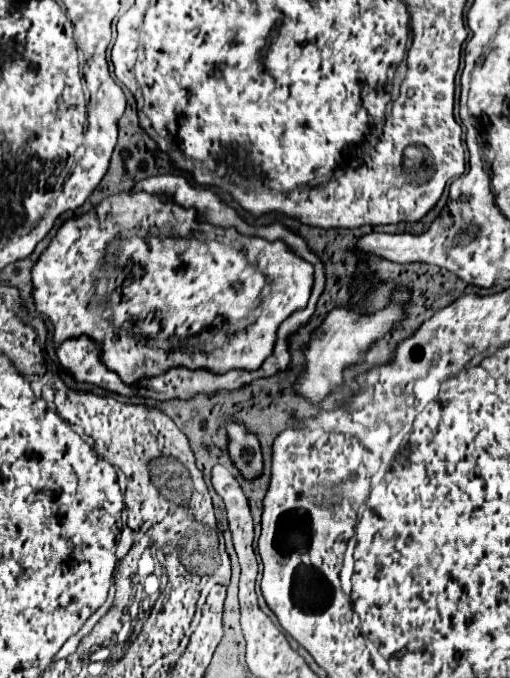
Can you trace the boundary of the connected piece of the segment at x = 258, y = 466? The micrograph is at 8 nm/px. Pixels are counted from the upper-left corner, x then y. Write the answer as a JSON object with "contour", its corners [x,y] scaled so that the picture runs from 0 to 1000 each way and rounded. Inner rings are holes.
{"contour":[[[447,625],[447,646],[451,646],[451,676],[467,696],[478,705],[502,705],[514,696],[514,664],[506,646],[482,640],[482,631],[471,625]]]}

